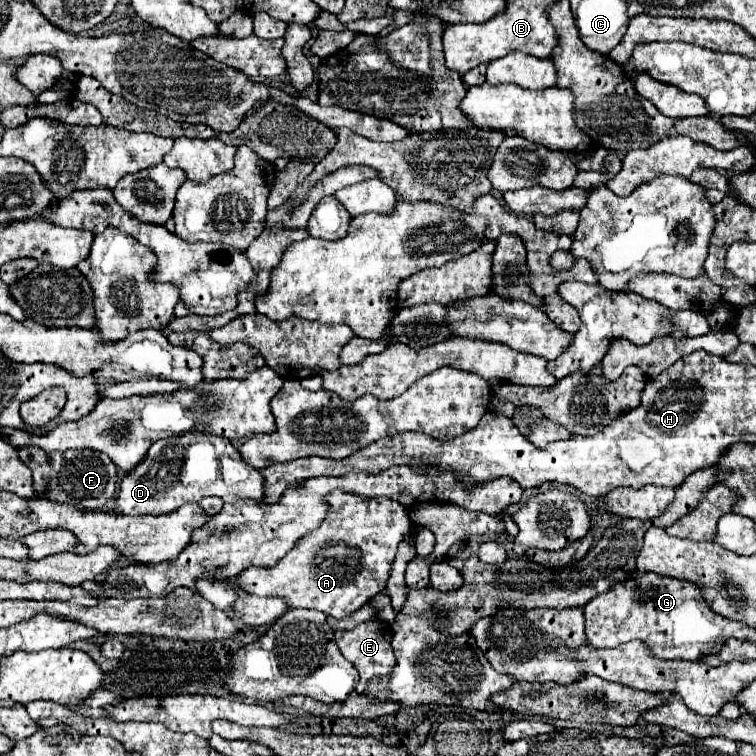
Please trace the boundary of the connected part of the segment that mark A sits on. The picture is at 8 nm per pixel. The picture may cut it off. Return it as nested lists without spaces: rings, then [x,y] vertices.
[[[336,489],[326,497],[330,505],[318,529],[300,539],[274,567],[250,567],[236,577],[238,589],[258,597],[282,597],[288,607],[316,609],[334,619],[352,615],[386,589],[398,543],[410,535],[408,511],[392,499],[366,499]]]

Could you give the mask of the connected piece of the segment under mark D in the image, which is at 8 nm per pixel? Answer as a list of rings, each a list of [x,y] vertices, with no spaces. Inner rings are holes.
[[[186,433],[178,437],[168,437],[152,443],[146,457],[120,481],[120,491],[116,495],[112,513],[118,515],[166,515],[174,509],[178,509],[184,503],[198,503],[204,497],[220,497],[224,503],[234,501],[262,501],[264,497],[264,477],[258,469],[248,465],[238,449],[226,439],[218,435],[208,433]]]

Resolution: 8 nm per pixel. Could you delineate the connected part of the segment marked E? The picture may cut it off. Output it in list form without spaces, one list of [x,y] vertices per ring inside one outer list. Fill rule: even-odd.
[[[370,619],[370,621],[364,621],[360,623],[358,627],[350,629],[350,631],[336,631],[334,633],[334,639],[338,643],[338,649],[342,651],[342,655],[354,663],[358,675],[360,675],[360,681],[358,681],[358,687],[356,691],[362,693],[368,685],[368,681],[374,677],[374,675],[388,675],[392,669],[394,669],[394,651],[392,651],[392,629],[386,621],[380,621],[380,619]]]

